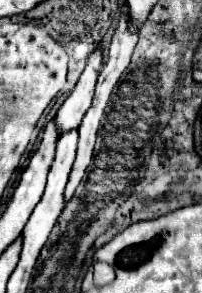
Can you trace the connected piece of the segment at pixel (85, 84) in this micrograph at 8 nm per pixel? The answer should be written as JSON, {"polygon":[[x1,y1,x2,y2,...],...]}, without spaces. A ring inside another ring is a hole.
{"polygon":[[95,50,89,60,87,66,75,86,75,90,71,92,71,96,61,104,61,108,57,110,55,116,55,126,57,126,57,134,65,134,71,130,77,130,81,124,81,118,85,116,87,108,91,106,93,100,93,92,95,92,95,82,97,82,97,74,101,70,101,52]]}

